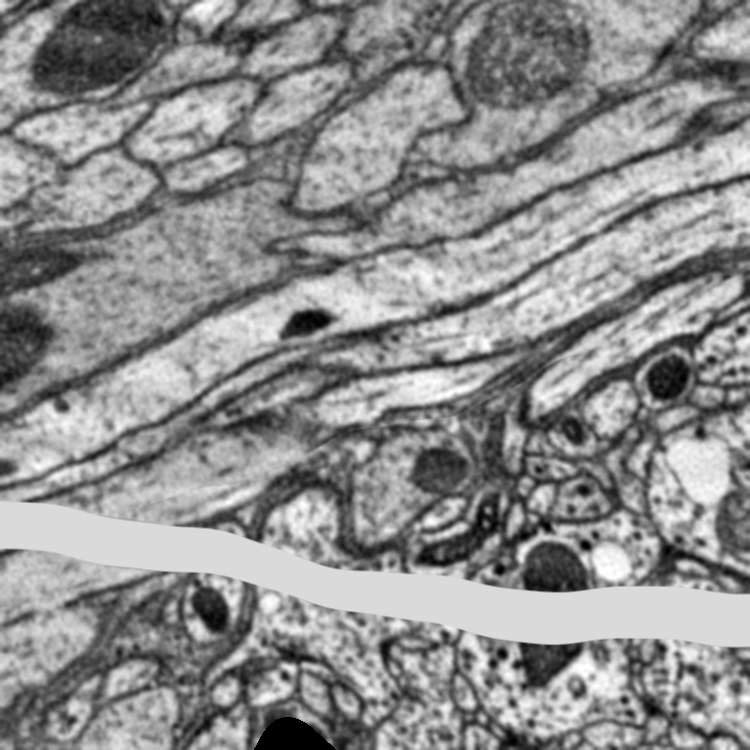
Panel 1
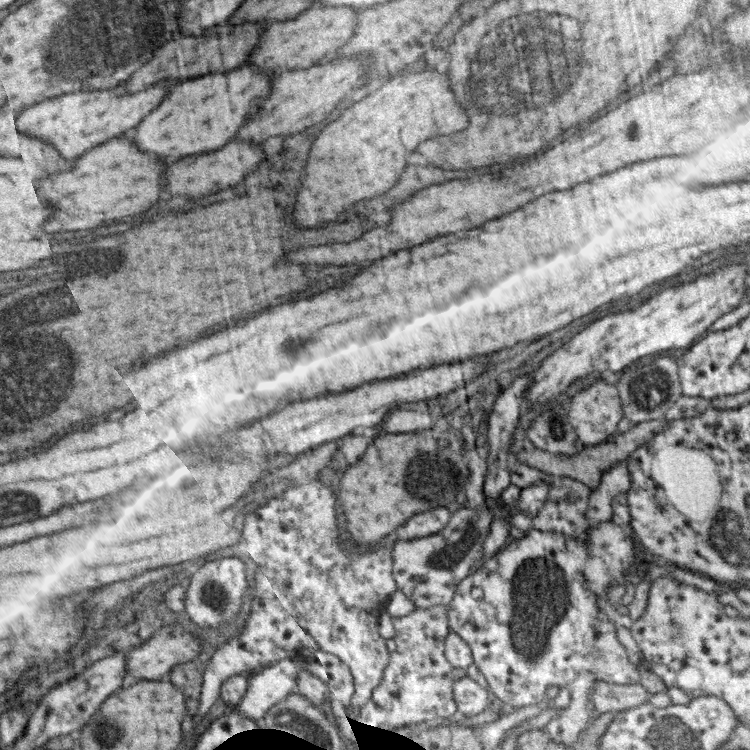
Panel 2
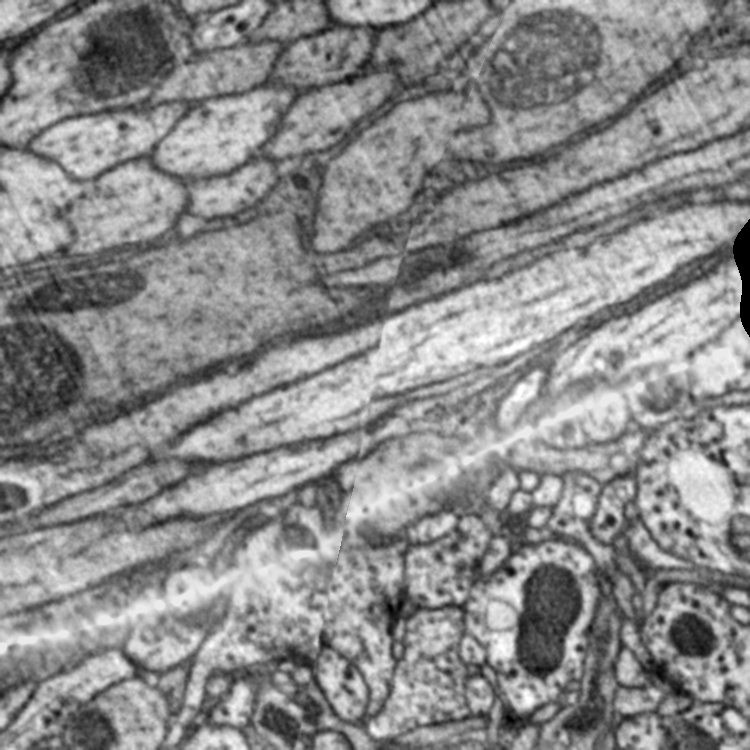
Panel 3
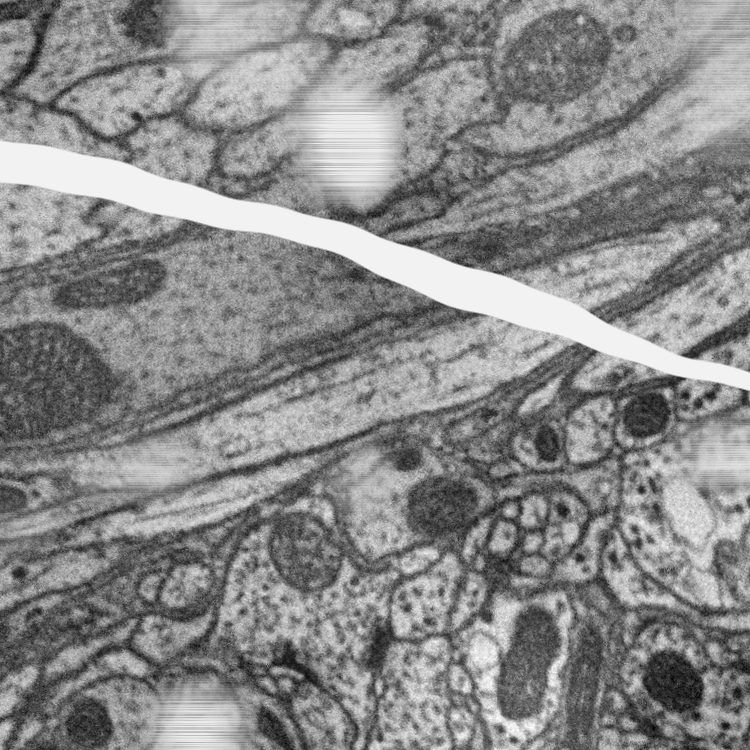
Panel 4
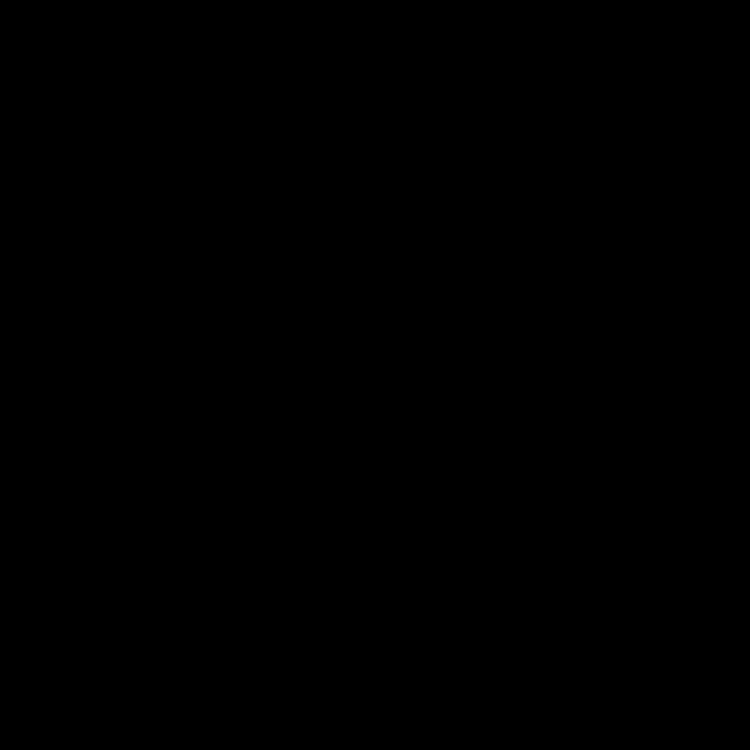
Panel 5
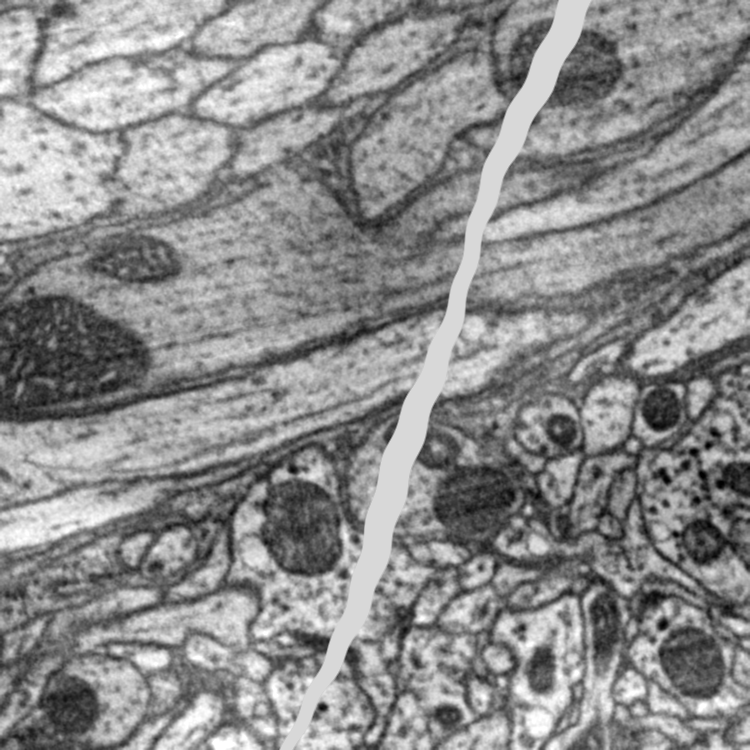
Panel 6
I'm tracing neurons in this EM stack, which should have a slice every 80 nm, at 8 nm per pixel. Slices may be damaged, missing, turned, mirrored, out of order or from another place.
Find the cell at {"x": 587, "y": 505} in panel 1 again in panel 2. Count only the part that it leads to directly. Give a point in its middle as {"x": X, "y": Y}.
{"x": 566, "y": 512}

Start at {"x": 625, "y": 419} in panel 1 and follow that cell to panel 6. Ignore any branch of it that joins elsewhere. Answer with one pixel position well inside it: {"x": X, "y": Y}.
{"x": 606, "y": 418}

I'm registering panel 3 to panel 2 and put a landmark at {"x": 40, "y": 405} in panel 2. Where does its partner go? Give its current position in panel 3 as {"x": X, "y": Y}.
{"x": 29, "y": 402}

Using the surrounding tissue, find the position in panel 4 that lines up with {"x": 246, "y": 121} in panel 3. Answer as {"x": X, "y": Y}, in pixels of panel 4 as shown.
{"x": 263, "y": 83}

